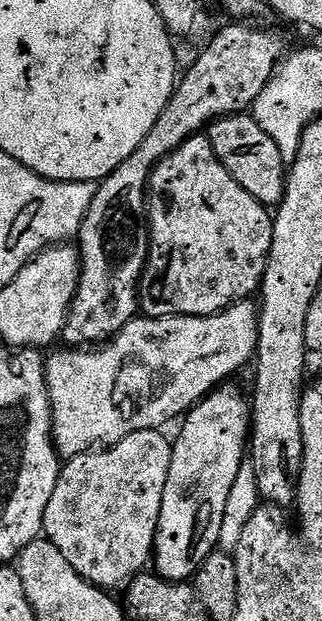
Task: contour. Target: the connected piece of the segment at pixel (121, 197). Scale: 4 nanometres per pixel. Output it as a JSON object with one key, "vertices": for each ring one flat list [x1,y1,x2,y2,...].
{"vertices":[[226,23,222,30,215,35,210,41,210,46,205,50,204,48,199,52,196,63,193,67,185,70,185,73,179,78,175,86,174,93,166,104,164,111,160,115,160,119,153,124,152,131,144,139,144,143,140,145,124,161,120,163,120,167,116,167,116,171,112,171,112,175,107,177,105,181,99,184,96,191,96,199,92,199,92,207,88,207,88,215,84,219,84,223,80,227,78,236,76,238,76,248,82,259,82,274,78,277,78,293,74,296,74,301,70,304,70,310,66,316,66,322,62,328,61,340,67,341,67,346,70,347,98,347,107,341,111,341,129,321,133,321,135,317,139,316,140,306,138,303,138,287,142,283,142,273,146,269,146,260,150,254,150,235,148,232,148,190,150,187,150,176,154,170,155,165,165,158,171,151,176,150,188,138,197,136,202,130,214,124,220,117,229,117,235,113,246,113,247,110,253,106,254,101,260,95,260,91,264,91,264,87,268,83,268,79,272,79,275,69,278,68,280,62,283,60,284,52,282,53,282,37,278,33,269,33,266,29,253,29,253,24,250,23]]}

